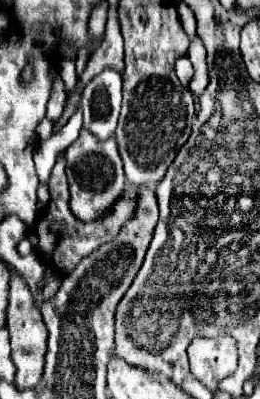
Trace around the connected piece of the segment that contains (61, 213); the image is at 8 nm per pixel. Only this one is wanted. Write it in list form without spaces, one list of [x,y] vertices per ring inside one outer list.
[[[59,155],[57,157],[57,169],[53,175],[51,171],[51,179],[49,179],[49,195],[51,201],[45,207],[41,219],[35,223],[35,235],[37,235],[37,255],[39,259],[47,265],[53,267],[61,277],[67,277],[67,273],[71,273],[77,267],[77,261],[81,261],[81,257],[87,257],[89,253],[93,253],[93,249],[99,249],[107,239],[113,241],[113,237],[117,237],[123,221],[129,221],[129,217],[133,217],[135,207],[137,207],[137,189],[129,189],[123,191],[123,195],[113,203],[113,207],[109,207],[109,215],[91,223],[83,223],[77,217],[73,217],[73,211],[69,209],[69,183],[65,177],[65,157]]]

